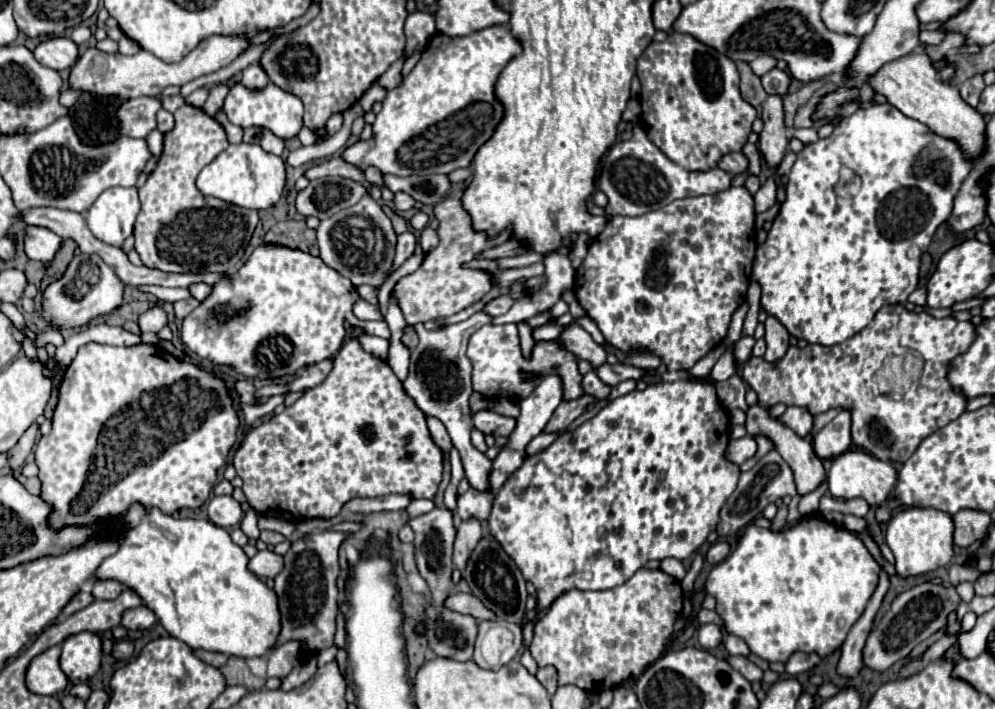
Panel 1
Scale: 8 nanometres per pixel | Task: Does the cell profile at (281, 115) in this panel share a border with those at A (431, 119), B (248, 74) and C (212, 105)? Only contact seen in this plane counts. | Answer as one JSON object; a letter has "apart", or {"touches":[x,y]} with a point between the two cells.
{"A":"apart","B":{"touches":[250,86]},"C":{"touches":[226,95]}}

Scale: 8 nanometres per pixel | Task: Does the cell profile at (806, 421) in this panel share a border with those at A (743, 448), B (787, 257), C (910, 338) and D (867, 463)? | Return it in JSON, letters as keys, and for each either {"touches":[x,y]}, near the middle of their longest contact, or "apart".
{"A":"apart","B":"apart","C":{"touches":[802,406]},"D":"apart"}

